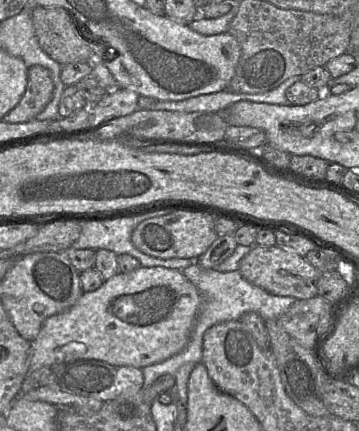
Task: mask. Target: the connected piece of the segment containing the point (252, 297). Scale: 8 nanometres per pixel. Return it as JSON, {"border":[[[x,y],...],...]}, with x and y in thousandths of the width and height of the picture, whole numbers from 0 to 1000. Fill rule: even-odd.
{"border":[[[546,606],[507,629],[552,671],[560,687],[560,705],[552,719],[543,754],[538,759],[526,796],[496,821],[482,828],[396,856],[401,872],[398,900],[421,896],[443,875],[474,868],[487,875],[499,854],[515,842],[560,842],[565,821],[565,782],[571,770],[593,754],[663,742],[688,724],[710,724],[738,745],[774,740],[830,694],[819,689],[769,687],[747,680],[730,668],[691,654],[666,626],[643,631],[610,631],[599,624],[557,619]]]}

